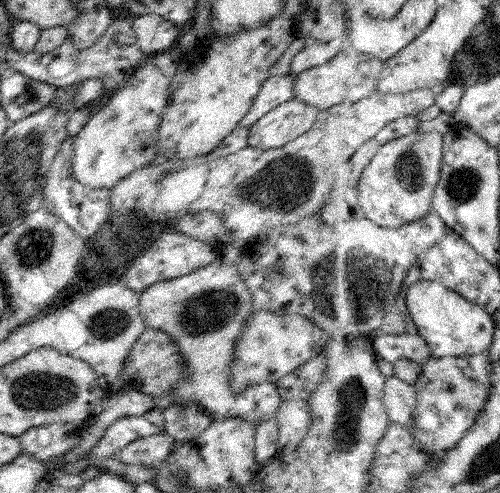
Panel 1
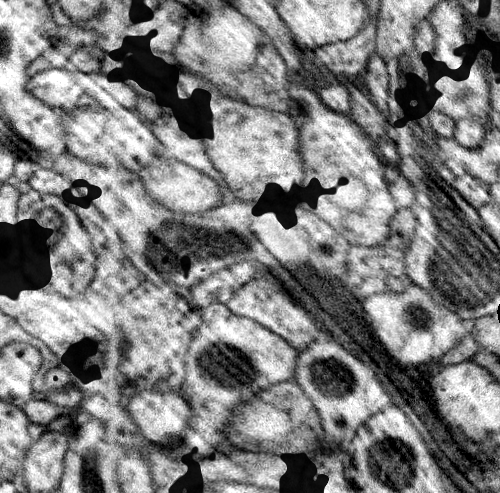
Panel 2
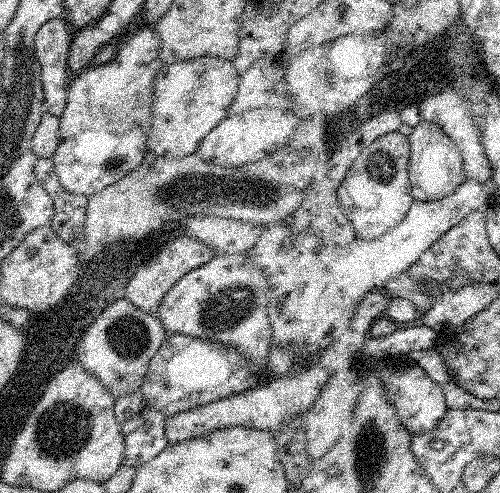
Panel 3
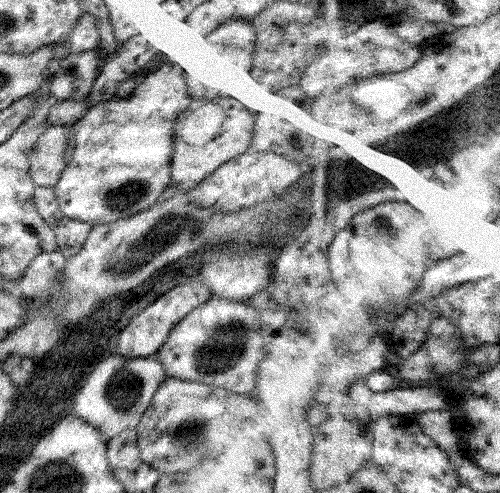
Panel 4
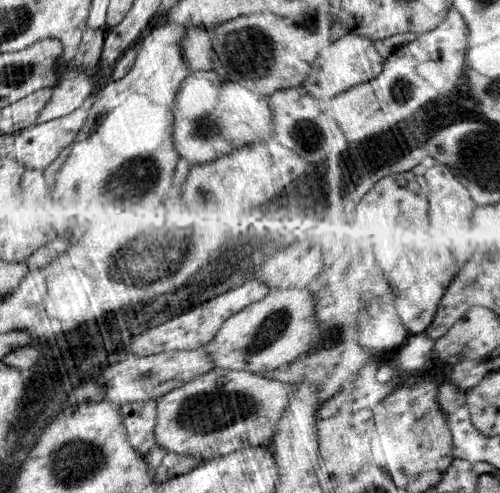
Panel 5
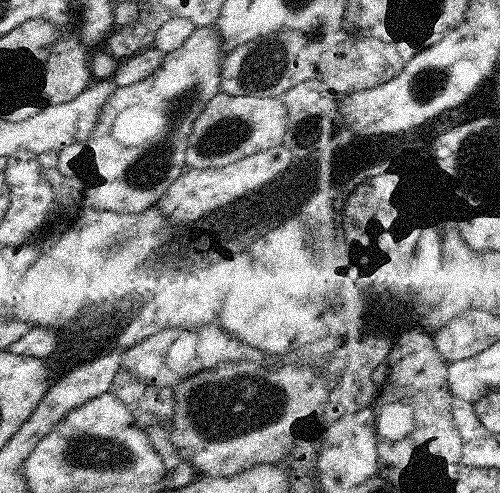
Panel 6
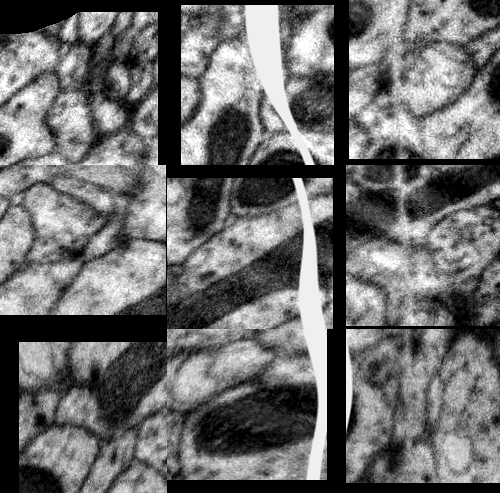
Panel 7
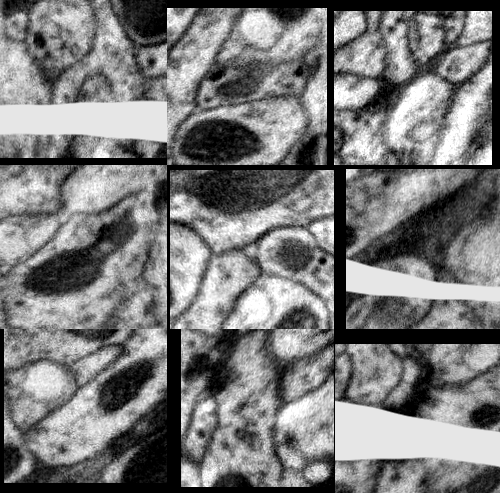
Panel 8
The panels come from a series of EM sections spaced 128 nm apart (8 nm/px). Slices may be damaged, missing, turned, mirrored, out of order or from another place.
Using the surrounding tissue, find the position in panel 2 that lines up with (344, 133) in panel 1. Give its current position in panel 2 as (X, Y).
(113, 198)

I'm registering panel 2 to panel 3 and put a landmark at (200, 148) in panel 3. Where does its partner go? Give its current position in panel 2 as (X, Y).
(230, 197)

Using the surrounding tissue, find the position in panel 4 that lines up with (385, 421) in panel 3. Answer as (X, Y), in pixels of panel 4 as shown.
(383, 477)

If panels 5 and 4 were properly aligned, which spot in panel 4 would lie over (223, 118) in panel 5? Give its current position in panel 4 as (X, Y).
(225, 136)

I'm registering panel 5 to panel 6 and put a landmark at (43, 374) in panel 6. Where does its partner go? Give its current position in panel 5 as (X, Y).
(40, 389)

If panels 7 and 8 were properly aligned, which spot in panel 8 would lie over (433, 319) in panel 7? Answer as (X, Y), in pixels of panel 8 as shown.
(212, 346)

